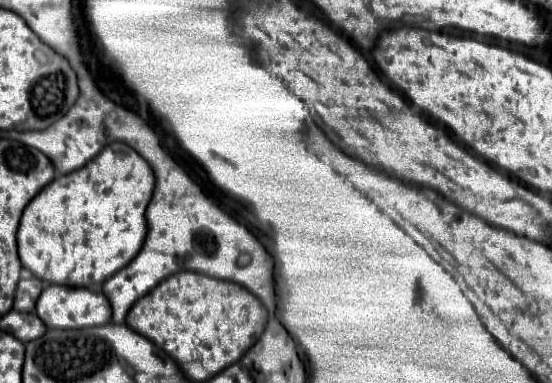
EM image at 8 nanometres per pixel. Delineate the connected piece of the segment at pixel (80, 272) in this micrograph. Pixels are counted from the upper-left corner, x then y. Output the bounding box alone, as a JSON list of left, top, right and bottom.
[18,141,154,287]

